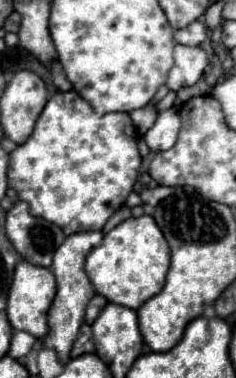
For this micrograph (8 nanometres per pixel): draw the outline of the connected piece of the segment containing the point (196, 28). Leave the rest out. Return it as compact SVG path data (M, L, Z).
M194 20L190 26L174 30L174 40L186 46L200 46L208 38L208 28L202 20Z

